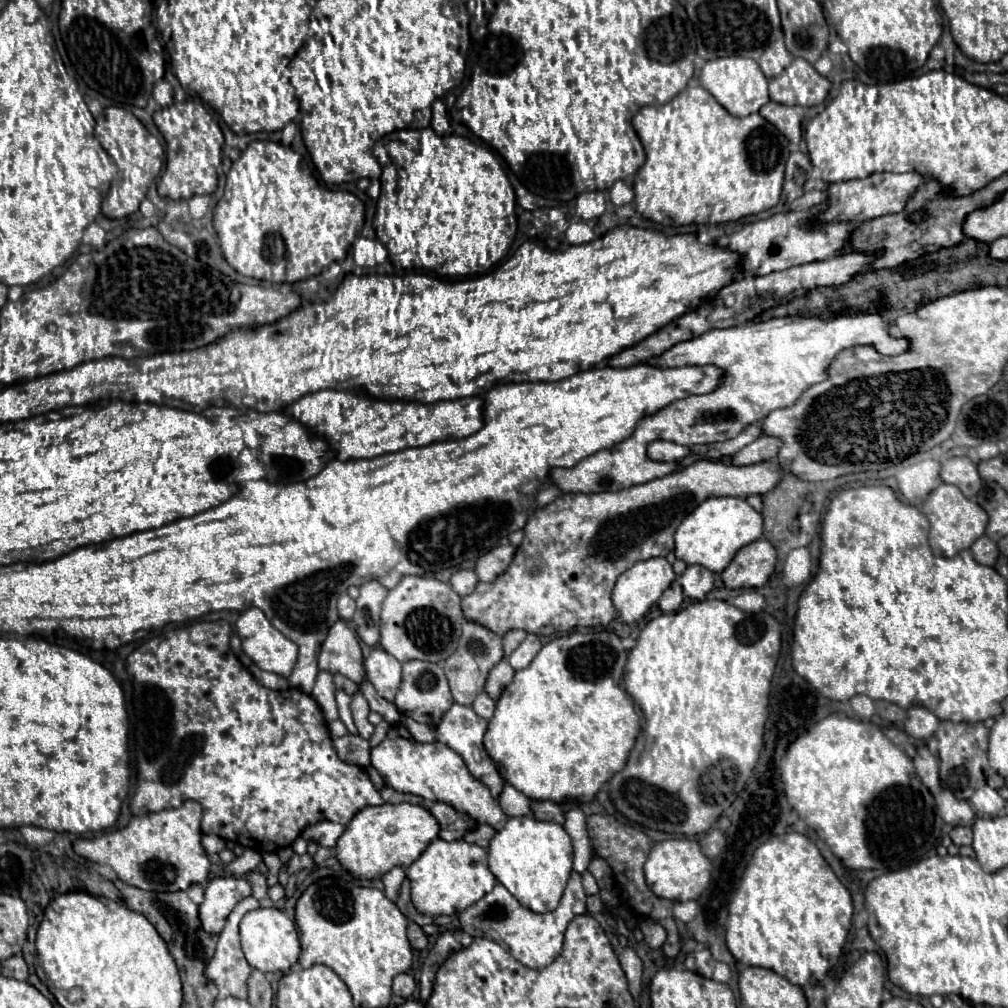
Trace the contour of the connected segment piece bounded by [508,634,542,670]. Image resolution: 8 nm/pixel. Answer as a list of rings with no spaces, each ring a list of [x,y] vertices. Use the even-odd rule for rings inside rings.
[[[528,634],[526,640],[510,654],[510,658],[508,658],[510,666],[512,666],[514,670],[524,670],[524,668],[534,660],[534,656],[538,654],[540,648],[542,648],[540,638],[538,638],[536,634]]]

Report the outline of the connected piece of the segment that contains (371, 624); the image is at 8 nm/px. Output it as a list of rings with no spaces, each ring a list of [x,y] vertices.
[[[370,580],[360,586],[360,596],[356,600],[356,614],[352,624],[356,626],[356,634],[368,646],[378,644],[380,640],[380,608],[388,590],[378,582]]]

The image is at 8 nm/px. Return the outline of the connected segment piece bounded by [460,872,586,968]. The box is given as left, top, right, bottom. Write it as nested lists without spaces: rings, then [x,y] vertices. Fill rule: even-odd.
[[[572,872],[568,886],[562,894],[560,906],[552,912],[536,914],[536,912],[524,908],[502,884],[496,884],[492,892],[488,892],[482,900],[478,900],[476,904],[472,904],[470,908],[466,908],[460,914],[460,926],[470,936],[488,938],[488,940],[494,940],[494,942],[506,946],[508,952],[524,966],[542,968],[542,966],[548,966],[556,960],[556,956],[562,950],[566,926],[578,914],[586,914],[586,894],[582,888],[580,874]]]

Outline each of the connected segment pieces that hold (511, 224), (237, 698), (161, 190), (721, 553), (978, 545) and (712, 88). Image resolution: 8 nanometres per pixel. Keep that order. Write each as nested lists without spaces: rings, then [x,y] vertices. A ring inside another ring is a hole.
[[[424,128],[424,130],[394,130],[390,134],[386,134],[384,138],[380,138],[374,146],[374,156],[382,166],[382,176],[380,176],[380,184],[382,184],[382,192],[378,198],[376,206],[376,216],[374,216],[374,230],[376,236],[382,244],[386,244],[388,250],[388,258],[396,268],[404,268],[404,270],[432,270],[432,272],[440,272],[444,274],[446,268],[450,268],[450,276],[480,276],[486,274],[496,262],[500,262],[506,254],[508,248],[514,240],[517,233],[517,216],[516,195],[500,162],[496,160],[496,156],[482,146],[472,144],[470,140],[462,138],[462,136],[438,136],[432,128]]]
[[[224,620],[192,622],[188,626],[180,626],[176,630],[164,632],[162,636],[154,636],[154,638],[146,640],[128,656],[126,670],[134,676],[134,692],[136,692],[136,706],[130,706],[130,712],[128,712],[130,724],[132,724],[130,726],[130,752],[132,752],[132,756],[136,760],[136,768],[138,768],[136,794],[130,800],[132,814],[144,816],[148,812],[178,808],[184,800],[190,798],[190,800],[196,800],[204,810],[204,816],[202,816],[202,832],[204,834],[216,834],[224,840],[238,842],[246,848],[252,848],[252,850],[264,854],[264,852],[276,852],[278,848],[290,846],[294,842],[294,838],[298,838],[300,832],[310,824],[316,824],[320,820],[330,820],[330,822],[338,822],[338,824],[346,826],[352,820],[352,816],[356,814],[356,810],[362,810],[364,806],[372,806],[372,804],[384,804],[384,800],[380,798],[380,792],[370,782],[366,770],[342,762],[338,758],[338,754],[334,752],[332,740],[328,736],[328,726],[324,724],[324,716],[322,716],[318,704],[312,700],[312,696],[302,694],[298,690],[274,692],[270,688],[260,686],[258,680],[254,680],[254,676],[250,676],[250,672],[238,662],[238,658],[230,650],[230,632],[232,632],[232,628]]]
[[[192,100],[174,102],[172,106],[154,112],[154,124],[158,126],[160,134],[166,140],[166,158],[168,158],[166,172],[158,184],[158,194],[162,198],[172,200],[180,198],[188,200],[190,196],[196,194],[212,194],[218,186],[216,166],[222,160],[224,136],[220,126],[208,114],[208,110]]]
[[[710,498],[682,520],[674,534],[674,552],[676,558],[686,564],[700,564],[712,572],[722,572],[742,546],[758,538],[762,538],[762,514],[756,512],[744,498]]]
[[[982,536],[978,538],[974,544],[972,544],[972,556],[974,560],[978,560],[980,564],[984,566],[994,566],[996,564],[996,558],[998,558],[998,546],[994,540],[990,540],[988,536]]]
[[[726,56],[706,62],[700,72],[700,86],[706,88],[732,116],[748,116],[758,112],[770,100],[766,76],[754,60],[742,56]]]

